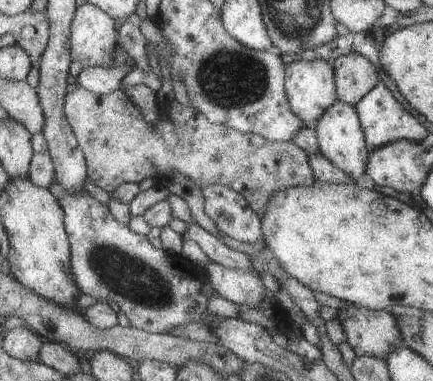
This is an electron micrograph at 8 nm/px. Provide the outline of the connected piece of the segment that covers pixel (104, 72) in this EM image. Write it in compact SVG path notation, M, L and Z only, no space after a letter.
M129 65L125 67L87 67L84 68L79 75L77 81L80 86L96 93L97 95L105 95L115 93L122 88L123 79L131 71Z

